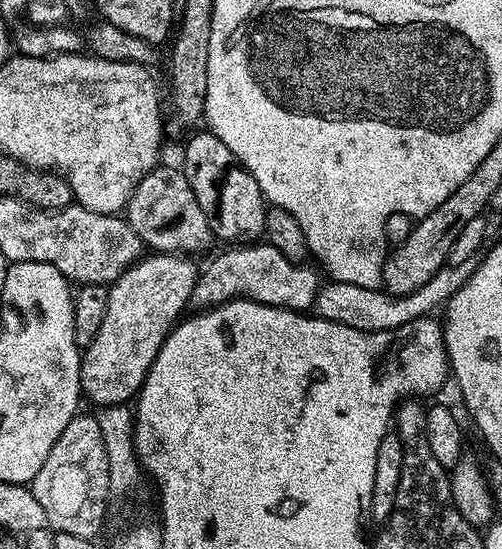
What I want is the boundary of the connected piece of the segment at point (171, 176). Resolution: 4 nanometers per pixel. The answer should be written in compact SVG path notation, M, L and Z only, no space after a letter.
M160 164L144 175L128 200L124 216L145 247L158 254L188 256L204 251L214 240L206 214L179 167Z

